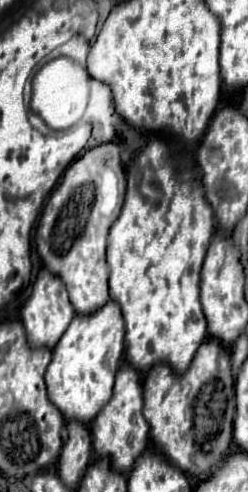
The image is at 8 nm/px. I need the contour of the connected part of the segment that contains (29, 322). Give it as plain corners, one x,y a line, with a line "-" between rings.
43,268
35,280
31,298
25,302
25,306
21,310
21,320
25,326
29,346
31,348
45,346
45,348
53,350
55,344
59,342
59,338
63,336
63,332
67,330
67,326
71,324
73,316
75,316
73,306
69,304
69,298
65,296
65,284
61,284
61,280
57,280
57,276
53,276
49,270

